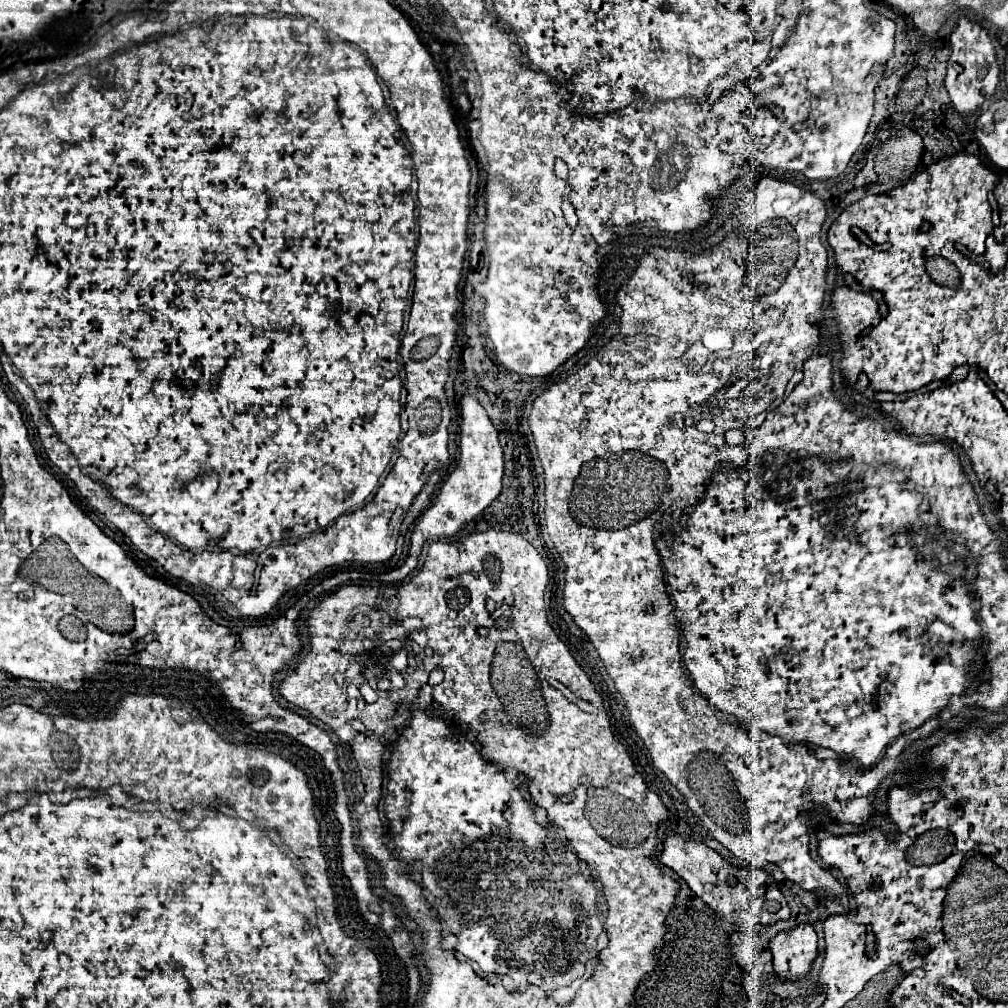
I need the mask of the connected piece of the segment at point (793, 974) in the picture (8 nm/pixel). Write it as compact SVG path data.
M803 922L787 932L777 932L777 936L769 940L769 948L773 954L773 970L779 972L779 976L783 976L785 980L795 980L801 974L809 972L809 966L817 956L817 934L811 924Z

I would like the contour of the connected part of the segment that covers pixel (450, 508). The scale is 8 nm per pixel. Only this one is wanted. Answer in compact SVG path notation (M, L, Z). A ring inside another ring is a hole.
M475 396L461 398L461 440L459 440L459 462L455 470L445 480L439 496L431 504L431 508L419 518L410 539L409 555L402 567L385 572L381 582L403 581L418 564L418 558L423 548L423 542L431 538L451 538L459 530L463 530L473 518L477 518L501 492L503 478L503 450L497 438L497 430L491 424L485 408L479 404Z

